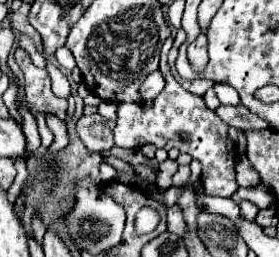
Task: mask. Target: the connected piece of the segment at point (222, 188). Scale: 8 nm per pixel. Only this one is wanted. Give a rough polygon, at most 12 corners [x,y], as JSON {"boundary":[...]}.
{"boundary":[[160,51],[154,105],[118,104],[114,143],[176,147],[202,163],[208,195],[238,189],[228,125],[188,93]]}

